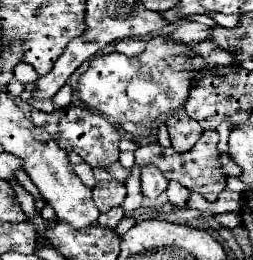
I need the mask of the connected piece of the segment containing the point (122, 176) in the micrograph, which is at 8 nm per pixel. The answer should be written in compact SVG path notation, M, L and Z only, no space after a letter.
M119 162L107 166L107 172L109 172L115 180L119 180L119 182L125 182L125 180L129 178L129 174L131 174L131 170L129 170L129 168L123 168Z

